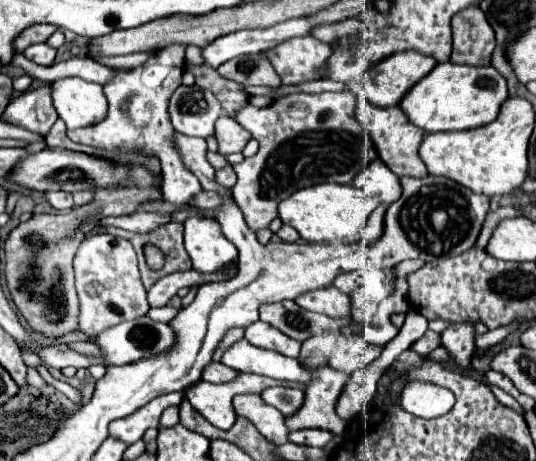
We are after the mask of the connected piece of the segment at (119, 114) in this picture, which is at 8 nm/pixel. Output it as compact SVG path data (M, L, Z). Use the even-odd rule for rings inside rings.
M167 46L157 50L155 56L143 66L137 66L133 70L119 70L117 76L103 86L105 96L109 100L107 118L95 126L67 132L73 142L89 144L93 148L101 148L107 152L115 148L129 148L159 156L165 176L165 200L175 206L187 206L191 198L203 190L199 180L185 170L181 158L177 156L177 150L173 148L175 130L167 114L169 98L173 90L181 84L181 74L185 70L183 58L185 58L185 46Z

